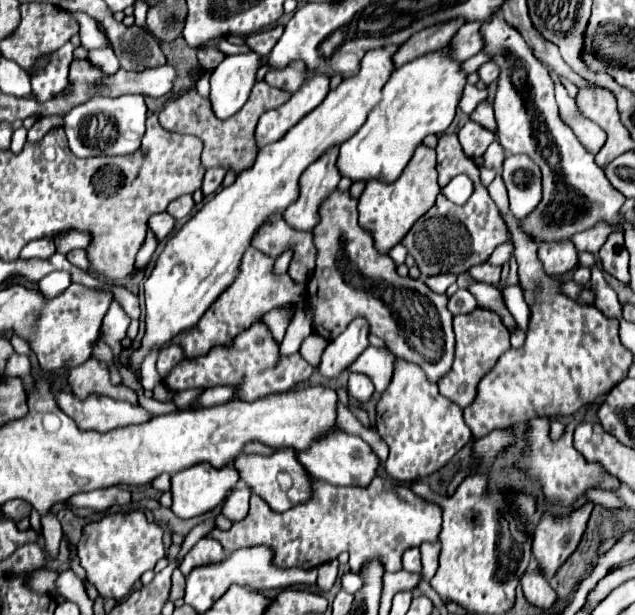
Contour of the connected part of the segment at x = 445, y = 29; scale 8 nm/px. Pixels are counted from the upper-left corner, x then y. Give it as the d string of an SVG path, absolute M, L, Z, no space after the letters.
M458 20L456 24L438 24L436 28L424 28L424 32L416 32L416 36L412 36L408 44L402 44L398 52L392 56L392 62L396 64L394 68L400 68L410 60L416 60L418 56L444 48L462 24L464 22Z

